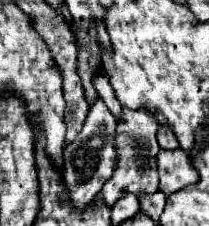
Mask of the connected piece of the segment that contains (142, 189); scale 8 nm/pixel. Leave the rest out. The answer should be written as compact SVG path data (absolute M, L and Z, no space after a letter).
M121 109L121 119L117 119L117 129L115 129L115 151L117 151L117 163L111 179L103 185L101 193L97 195L107 207L113 207L115 201L119 201L127 193L135 195L151 195L159 187L159 175L157 175L157 153L159 143L157 143L157 129L159 125L147 111L131 111L131 109Z

